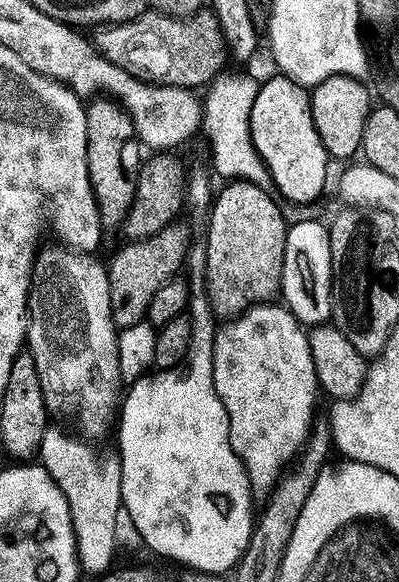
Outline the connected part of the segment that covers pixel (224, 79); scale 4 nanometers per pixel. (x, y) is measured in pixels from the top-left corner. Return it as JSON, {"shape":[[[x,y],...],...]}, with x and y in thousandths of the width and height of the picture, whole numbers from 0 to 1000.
{"shape":[[[561,122],[539,132],[516,153],[519,165],[509,177],[509,211],[506,218],[529,232],[529,271],[539,278],[536,294],[554,301],[569,302],[559,306],[586,309],[632,309],[639,316],[662,320],[677,318],[679,301],[669,296],[669,287],[659,284],[659,273],[649,270],[644,258],[634,247],[629,235],[629,191],[634,189],[634,175],[649,160],[652,139],[637,137],[632,131],[622,131],[617,122],[579,124]]]}

